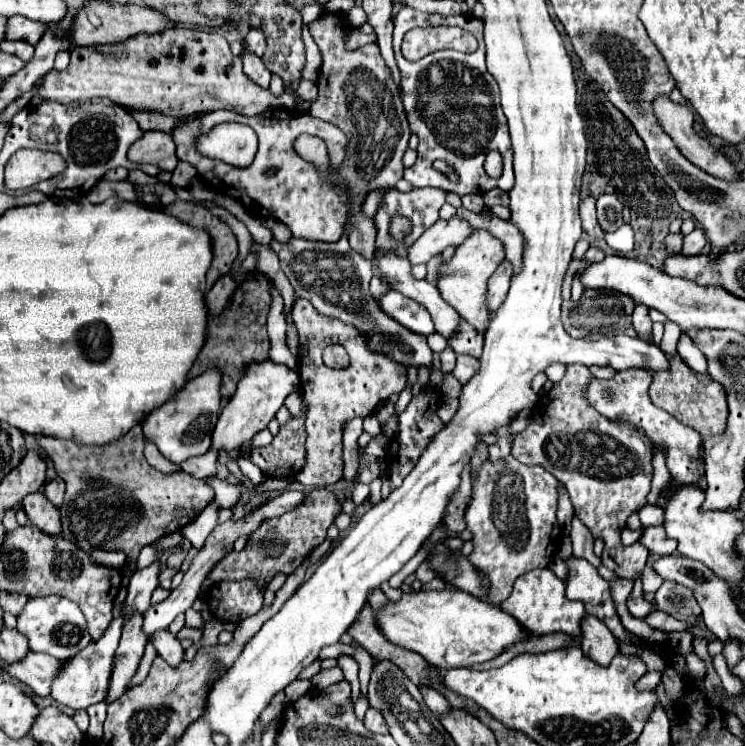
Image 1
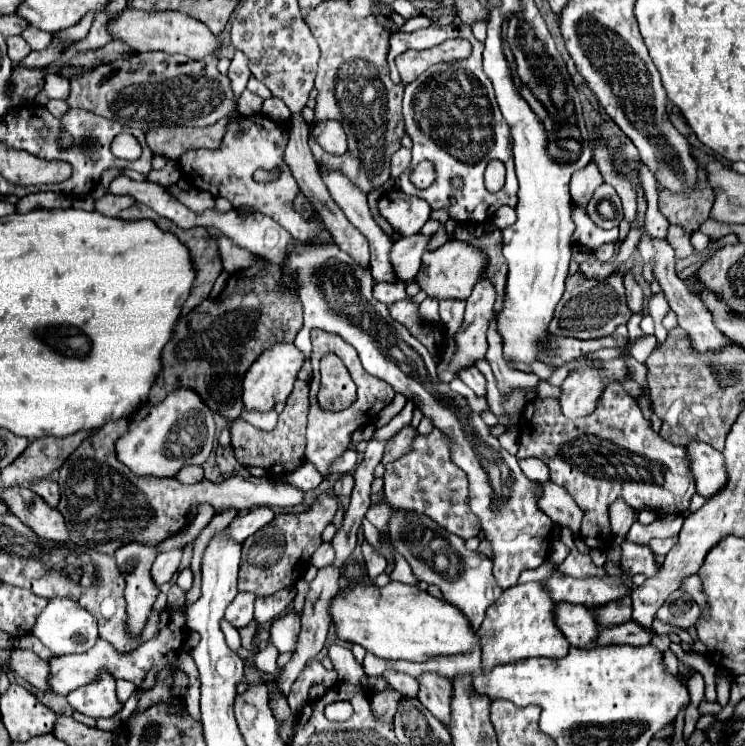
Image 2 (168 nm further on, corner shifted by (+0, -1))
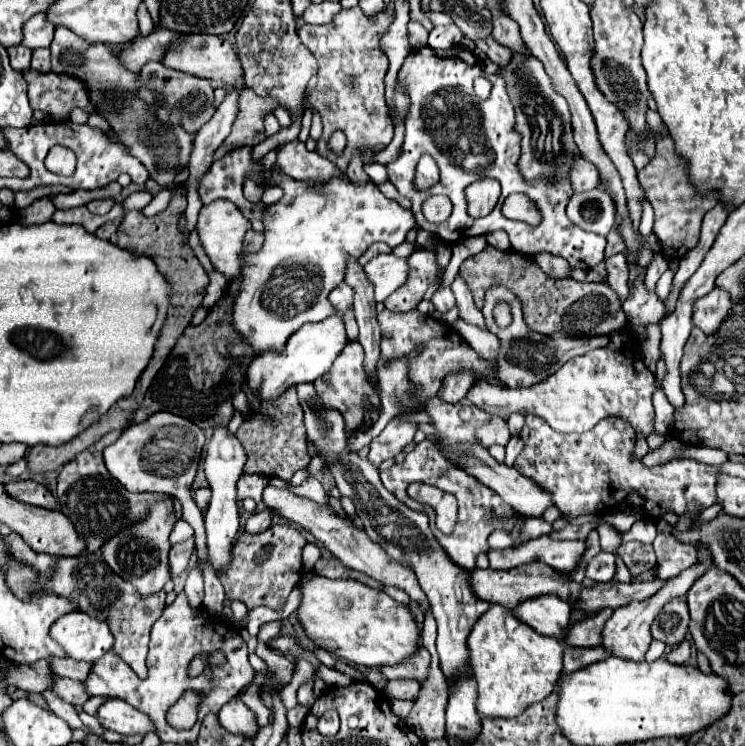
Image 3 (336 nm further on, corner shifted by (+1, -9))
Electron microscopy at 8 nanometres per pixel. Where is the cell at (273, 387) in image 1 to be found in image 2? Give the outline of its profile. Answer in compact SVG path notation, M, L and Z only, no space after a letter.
M276 343L270 349L266 349L248 369L246 377L244 377L244 393L242 393L242 401L244 401L244 409L256 409L256 411L272 411L276 403L286 401L286 397L290 395L294 381L298 377L298 371L304 365L304 353L294 345L294 343Z

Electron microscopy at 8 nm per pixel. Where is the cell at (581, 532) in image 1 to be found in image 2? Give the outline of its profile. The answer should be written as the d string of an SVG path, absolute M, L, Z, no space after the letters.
M544 481L542 493L538 497L538 509L544 511L554 523L558 525L568 525L574 533L580 531L580 521L582 521L582 511L574 503L574 499L556 485L554 481Z

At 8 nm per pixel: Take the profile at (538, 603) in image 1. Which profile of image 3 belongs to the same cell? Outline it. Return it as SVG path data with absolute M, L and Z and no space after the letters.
M491 605L491 609L479 617L469 635L469 663L479 685L477 711L481 717L515 717L527 705L547 697L563 669L563 647L557 639L539 635L529 625L517 621L513 611L503 605Z

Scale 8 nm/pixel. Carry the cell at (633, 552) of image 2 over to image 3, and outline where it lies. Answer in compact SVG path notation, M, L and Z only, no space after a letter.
M599 553L587 563L587 577L593 581L611 581L615 577L615 561L611 553Z

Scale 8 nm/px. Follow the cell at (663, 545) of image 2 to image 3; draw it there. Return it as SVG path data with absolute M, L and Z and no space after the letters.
M657 535L653 541L657 553L657 577L667 579L679 575L683 569L691 567L697 561L695 547L677 541L675 537Z

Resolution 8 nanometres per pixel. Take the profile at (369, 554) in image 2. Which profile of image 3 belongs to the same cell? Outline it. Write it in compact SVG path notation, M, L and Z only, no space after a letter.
M307 479L303 481L299 487L295 487L295 493L301 495L301 497L307 497L319 505L325 505L325 507L331 507L329 503L329 493L323 489L323 485L317 481L317 479Z

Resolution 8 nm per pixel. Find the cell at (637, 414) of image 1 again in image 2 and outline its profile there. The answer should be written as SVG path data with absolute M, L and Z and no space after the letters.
M694 441L694 445L688 445L688 453L694 465L698 493L704 499L710 499L716 493L720 493L728 483L728 471L726 471L722 453L712 449L710 445L702 445L700 441Z

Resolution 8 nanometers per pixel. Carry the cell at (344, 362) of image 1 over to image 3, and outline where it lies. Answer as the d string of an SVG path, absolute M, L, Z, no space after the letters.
M291 387L277 401L263 403L263 409L259 413L255 413L251 421L245 421L237 429L235 435L247 453L247 463L243 467L243 473L279 477L279 479L289 481L293 477L295 469L297 471L305 469L307 463L311 461L311 457L307 455L303 409L301 409L299 397L295 393L295 387Z

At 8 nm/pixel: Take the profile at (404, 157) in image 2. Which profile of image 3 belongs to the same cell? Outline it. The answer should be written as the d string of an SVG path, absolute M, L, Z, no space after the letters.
M369 163L365 165L365 173L379 185L379 183L385 183L389 181L389 175L387 175L387 165L379 165L379 163Z

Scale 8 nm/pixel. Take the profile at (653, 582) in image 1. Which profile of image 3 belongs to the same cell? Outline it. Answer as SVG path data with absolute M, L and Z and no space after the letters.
M621 557L616 558L616 574L613 580L623 582L623 583L630 583L631 580L631 573L627 569L625 563L621 559Z

